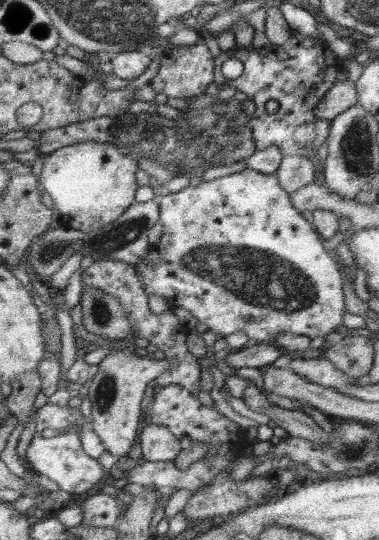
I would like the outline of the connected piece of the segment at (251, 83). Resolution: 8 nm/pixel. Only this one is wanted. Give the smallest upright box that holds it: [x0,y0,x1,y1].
[215,30,343,156]

